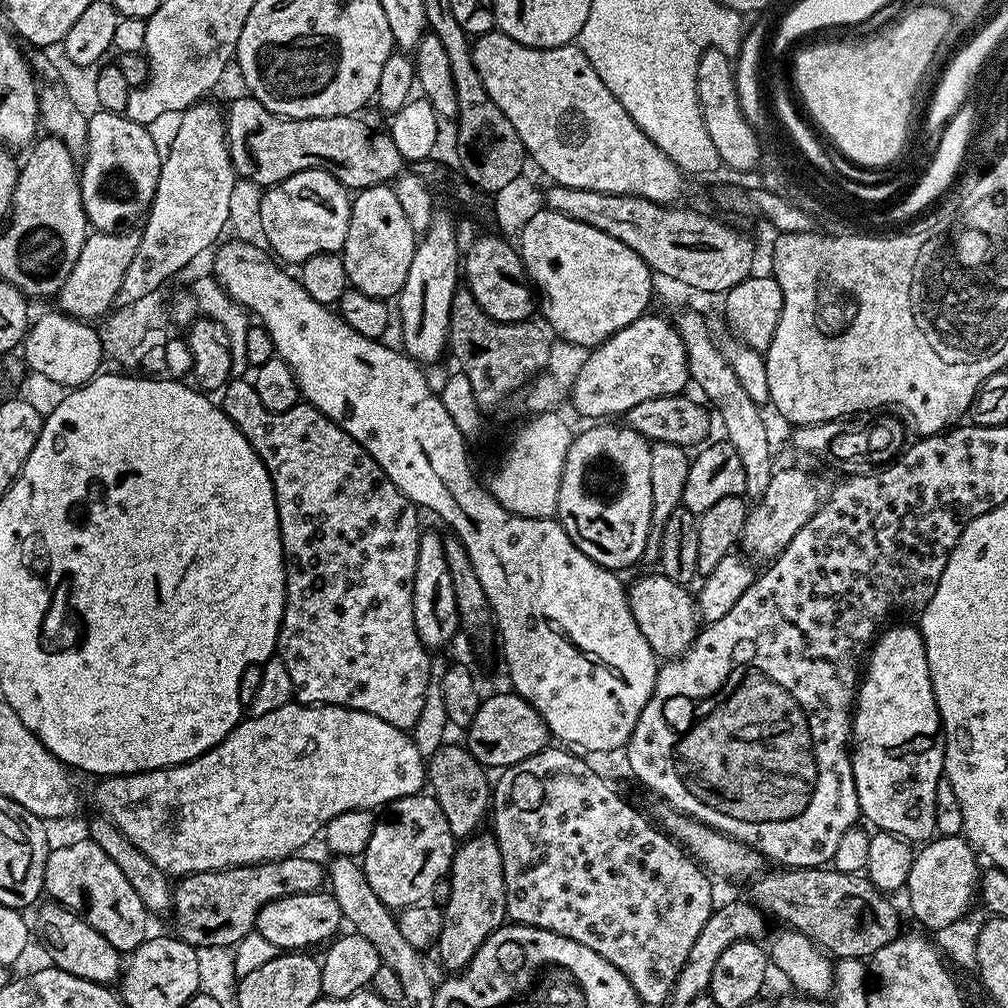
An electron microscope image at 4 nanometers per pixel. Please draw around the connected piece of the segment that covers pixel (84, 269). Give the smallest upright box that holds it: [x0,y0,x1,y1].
[59,231,140,322]

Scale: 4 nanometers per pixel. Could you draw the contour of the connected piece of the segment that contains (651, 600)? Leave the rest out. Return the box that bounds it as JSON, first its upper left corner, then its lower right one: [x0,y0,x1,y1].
[627,574,698,658]

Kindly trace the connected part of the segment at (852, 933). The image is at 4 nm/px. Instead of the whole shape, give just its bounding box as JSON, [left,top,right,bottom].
[746,866,901,960]

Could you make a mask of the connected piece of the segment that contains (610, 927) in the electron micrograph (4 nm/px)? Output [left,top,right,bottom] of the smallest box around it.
[490,746,714,1005]

